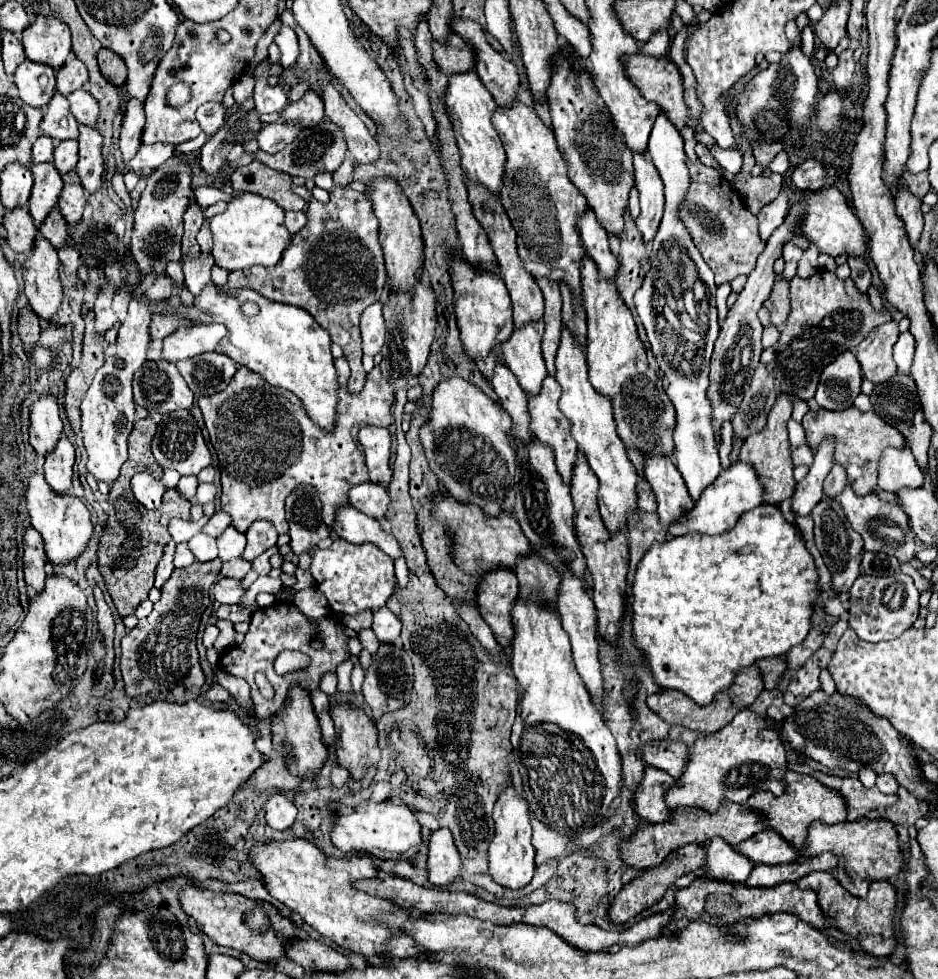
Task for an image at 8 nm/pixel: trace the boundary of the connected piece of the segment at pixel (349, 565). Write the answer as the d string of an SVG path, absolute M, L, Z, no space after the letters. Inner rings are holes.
M342 538L334 540L330 548L316 550L310 564L316 588L328 600L336 614L358 614L362 610L378 610L394 592L394 560L374 544L350 544Z

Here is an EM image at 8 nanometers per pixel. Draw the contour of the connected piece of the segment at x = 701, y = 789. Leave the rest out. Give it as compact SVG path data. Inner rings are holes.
M740 710L734 720L716 734L698 738L690 750L682 776L672 788L666 790L664 800L668 808L694 806L706 812L716 812L724 800L746 804L756 790L768 790L774 794L784 792L786 750L778 732L752 710Z

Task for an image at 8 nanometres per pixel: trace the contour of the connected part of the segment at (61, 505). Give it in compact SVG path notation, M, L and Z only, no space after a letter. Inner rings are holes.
M32 474L28 478L24 498L30 514L30 524L40 532L50 562L66 564L68 560L74 560L78 554L84 552L92 536L92 522L90 512L80 498L76 498L72 492L54 492L54 488L50 488L50 484L44 480L42 474Z

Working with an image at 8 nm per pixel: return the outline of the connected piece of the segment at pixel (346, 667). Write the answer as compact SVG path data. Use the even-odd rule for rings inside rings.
M350 660L340 662L338 668L336 668L336 674L338 674L338 690L344 692L344 694L350 694L350 692L352 692L350 672L352 672L352 662L350 662Z

